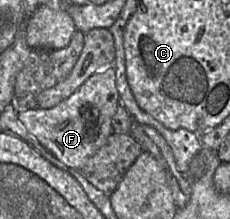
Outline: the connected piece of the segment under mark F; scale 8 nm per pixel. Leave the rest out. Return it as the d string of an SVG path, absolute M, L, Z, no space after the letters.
M113 66L103 68L91 75L73 94L58 105L49 108L35 108L18 111L18 119L27 131L52 155L68 167L80 170L87 160L93 156L114 133L112 119L120 105L120 97L116 87L116 74Z

